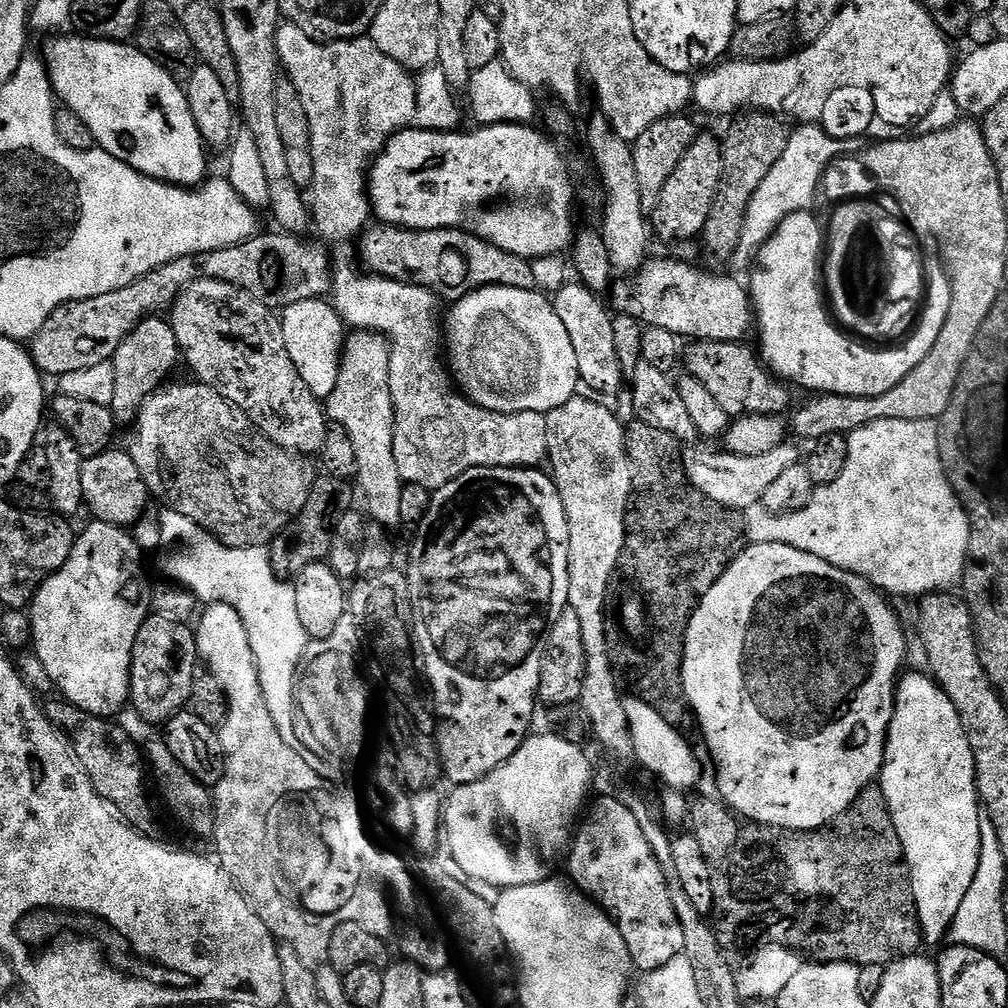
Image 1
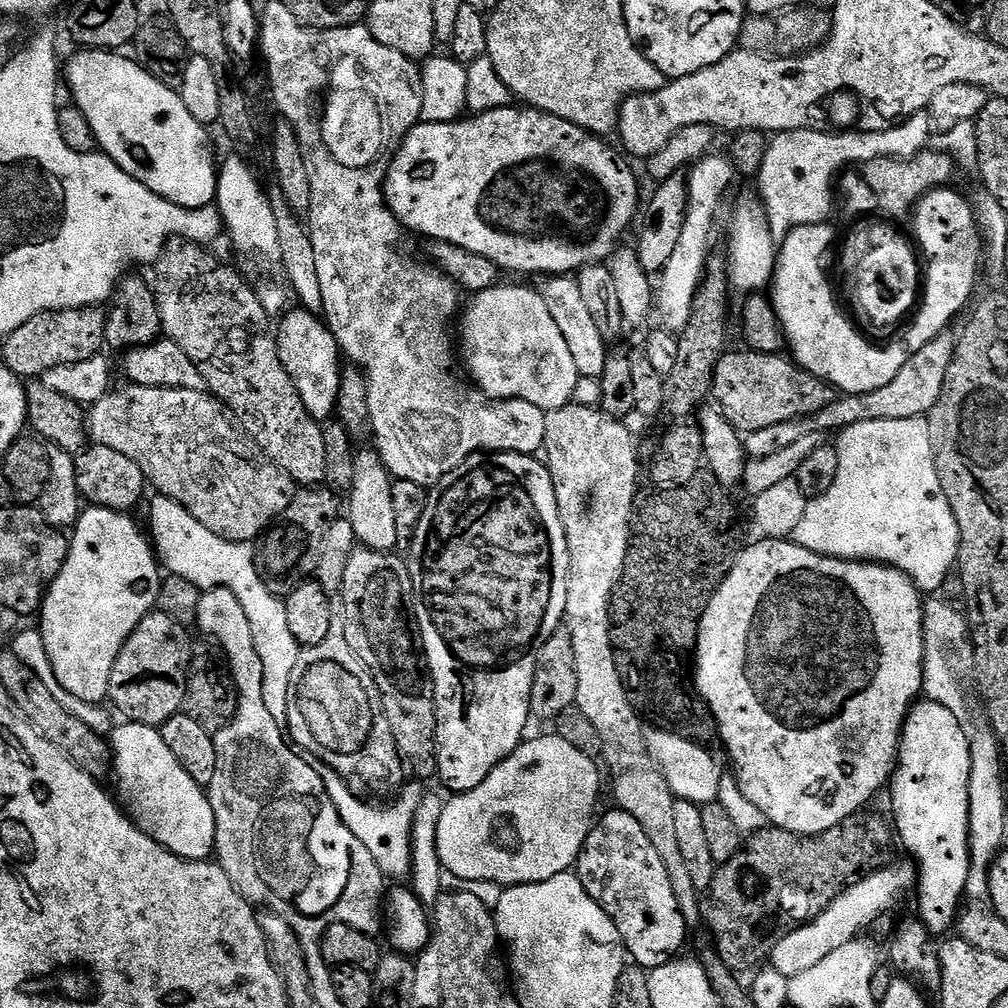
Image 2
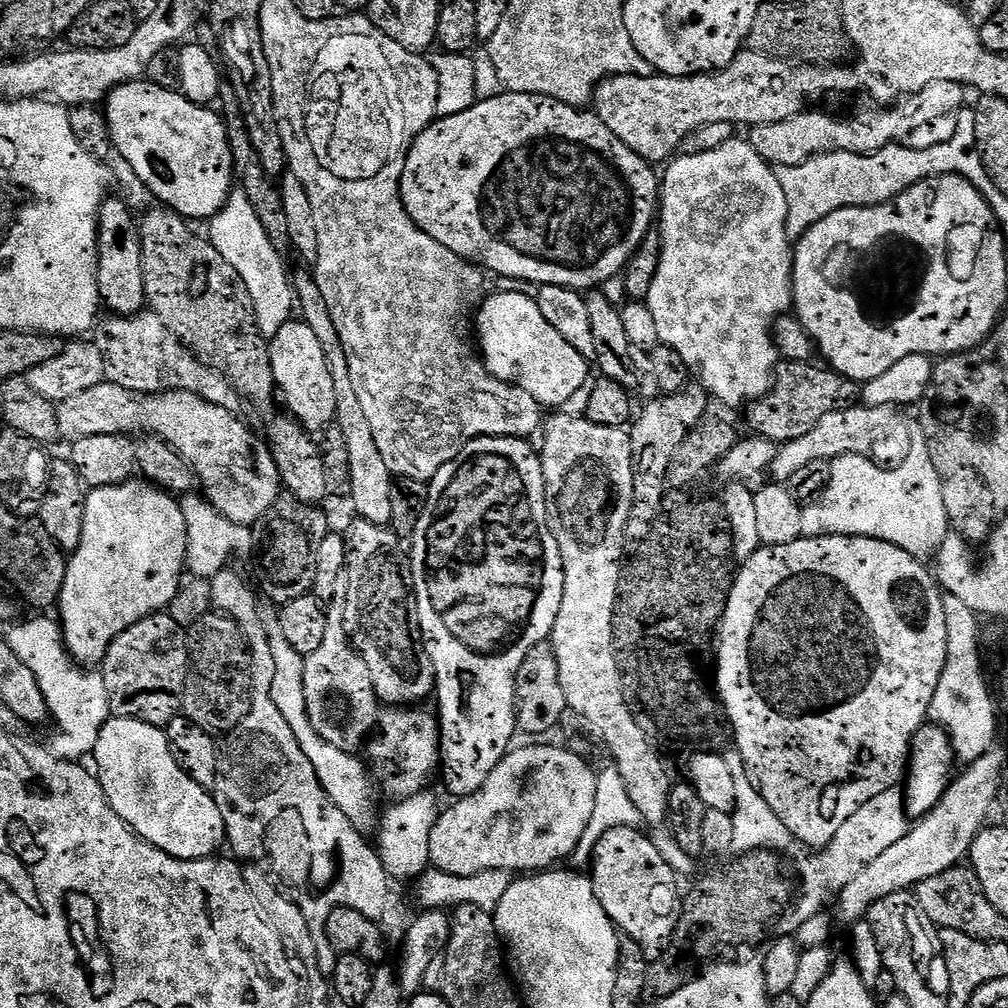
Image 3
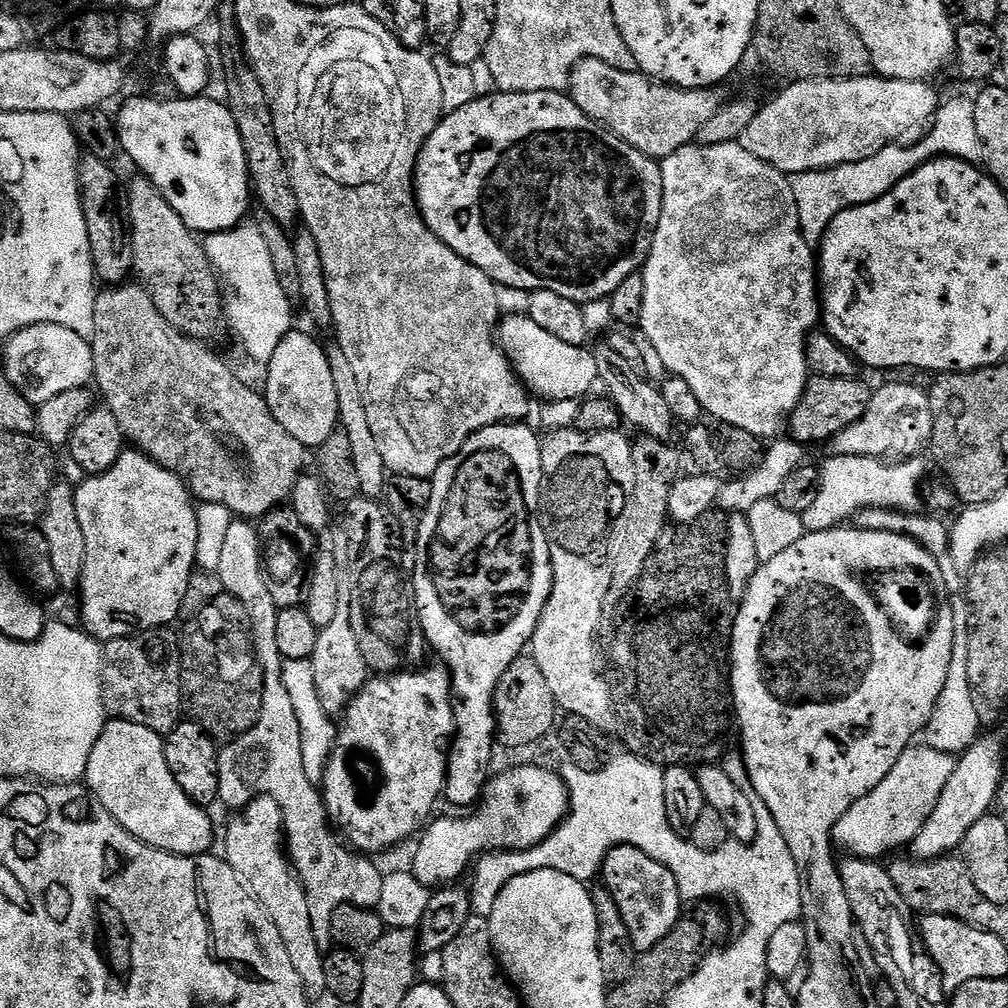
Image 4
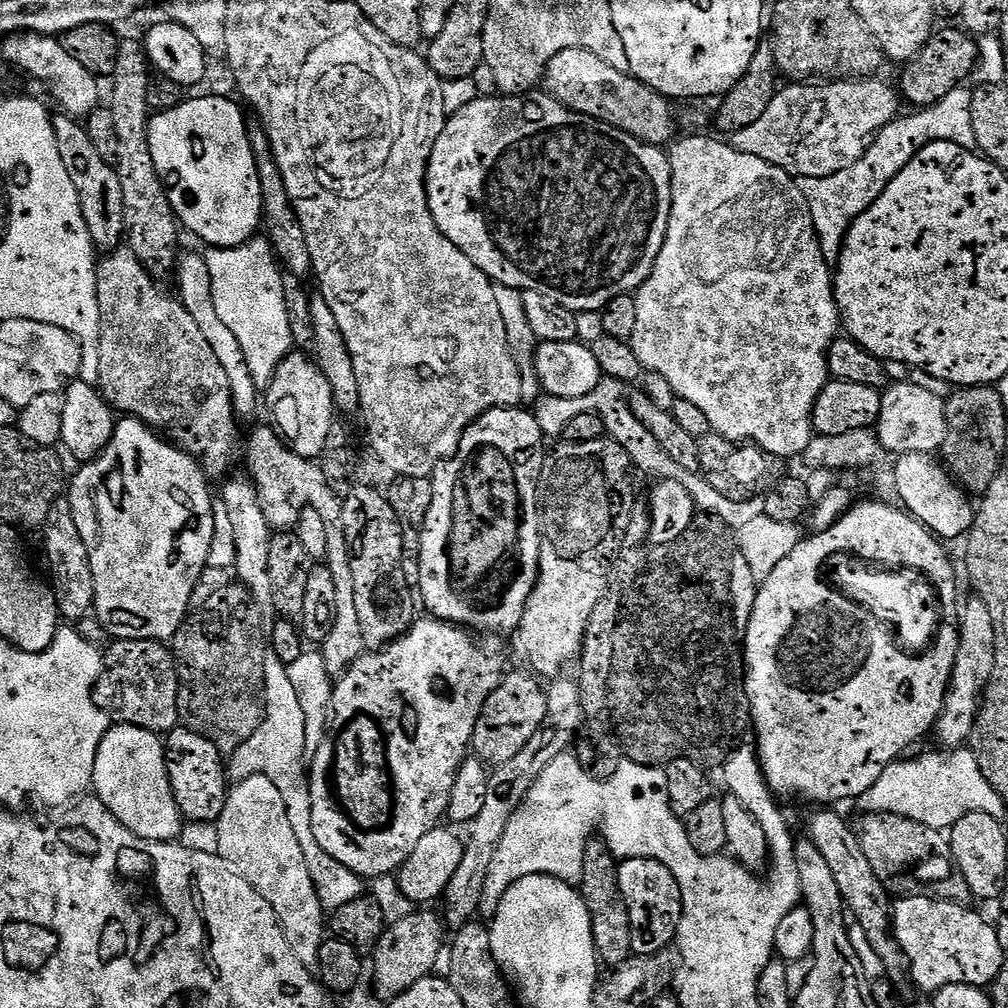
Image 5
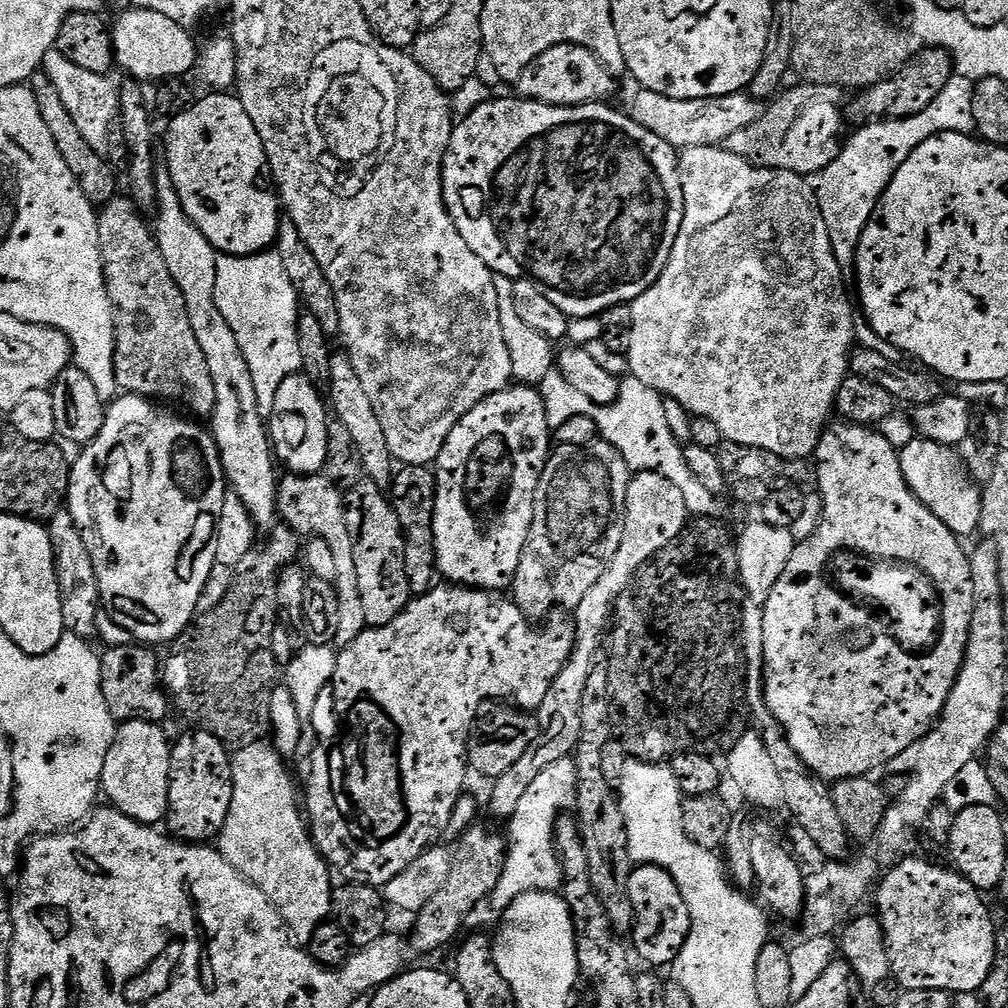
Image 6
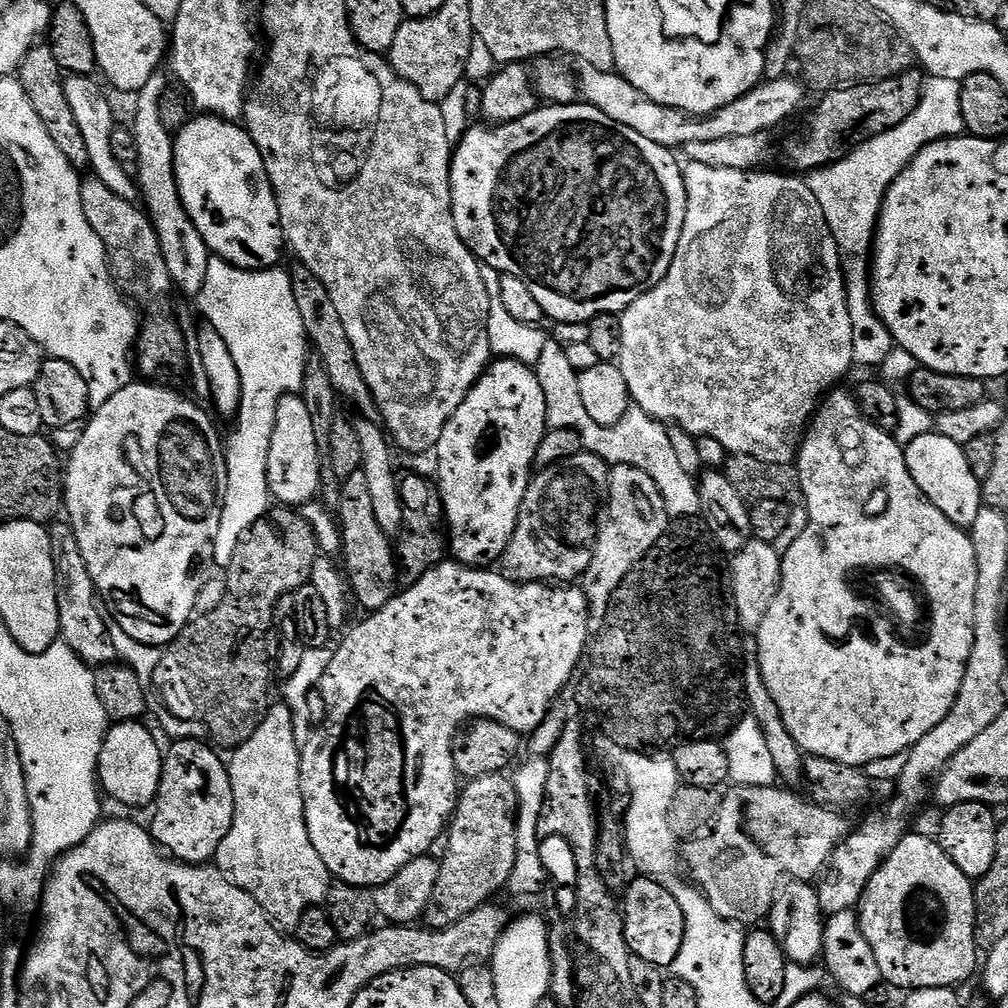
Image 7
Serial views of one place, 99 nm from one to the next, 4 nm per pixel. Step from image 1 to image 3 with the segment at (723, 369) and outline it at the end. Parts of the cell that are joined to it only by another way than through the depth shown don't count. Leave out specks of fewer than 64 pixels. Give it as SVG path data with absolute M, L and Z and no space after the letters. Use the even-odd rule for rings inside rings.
M784 362L777 367L772 381L772 387L764 396L759 396L747 405L748 424L753 433L767 440L772 440L778 446L786 442L794 442L794 438L802 438L802 434L810 434L810 430L814 430L814 426L818 426L818 422L822 422L822 418L826 418L826 414L834 414L834 410L842 410L843 408L853 407L858 400L858 385L855 380L846 378L842 374L838 374L834 369L827 366L819 366L815 368L815 363L809 362Z

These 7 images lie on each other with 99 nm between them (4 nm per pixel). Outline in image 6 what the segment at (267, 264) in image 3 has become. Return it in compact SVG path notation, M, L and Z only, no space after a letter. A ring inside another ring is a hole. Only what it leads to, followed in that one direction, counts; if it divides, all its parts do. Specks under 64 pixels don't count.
M274 250L255 252L252 256L219 255L212 297L222 318L236 335L240 352L252 375L257 408L261 413L271 413L278 386L287 376L297 375L302 368L295 327L298 297L290 278L286 278L282 270L282 260Z

